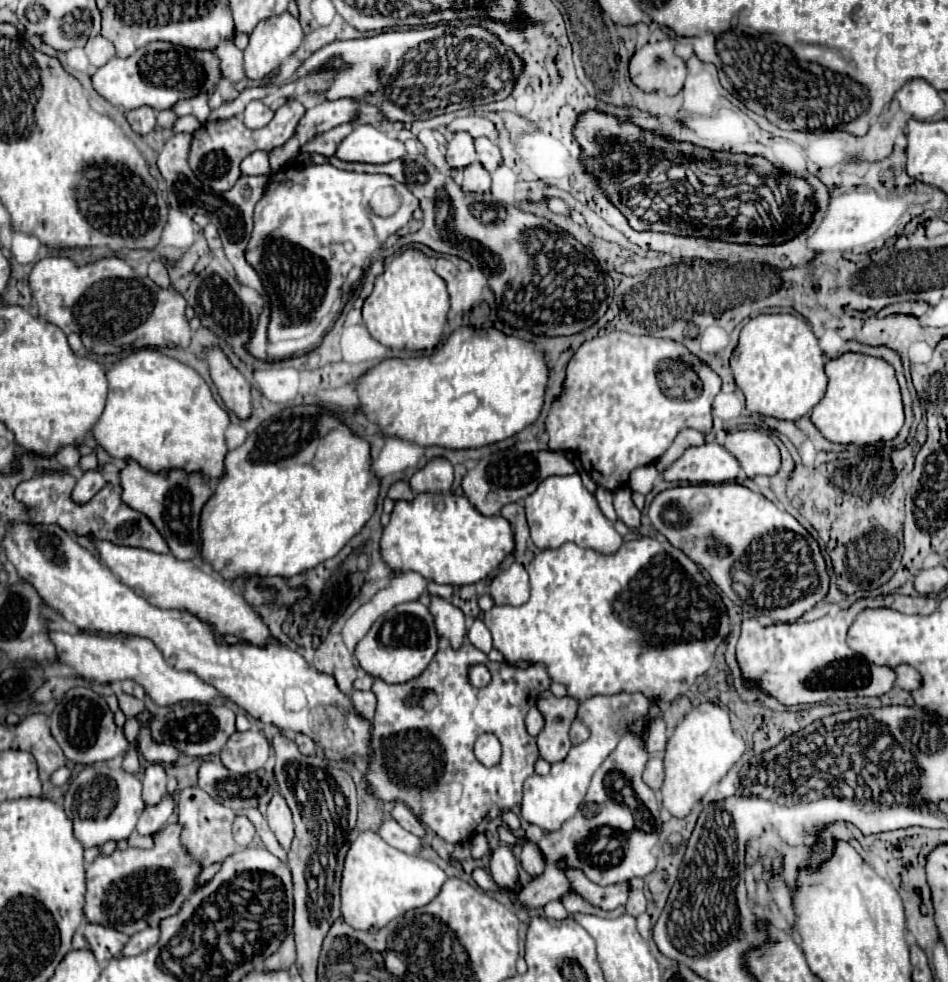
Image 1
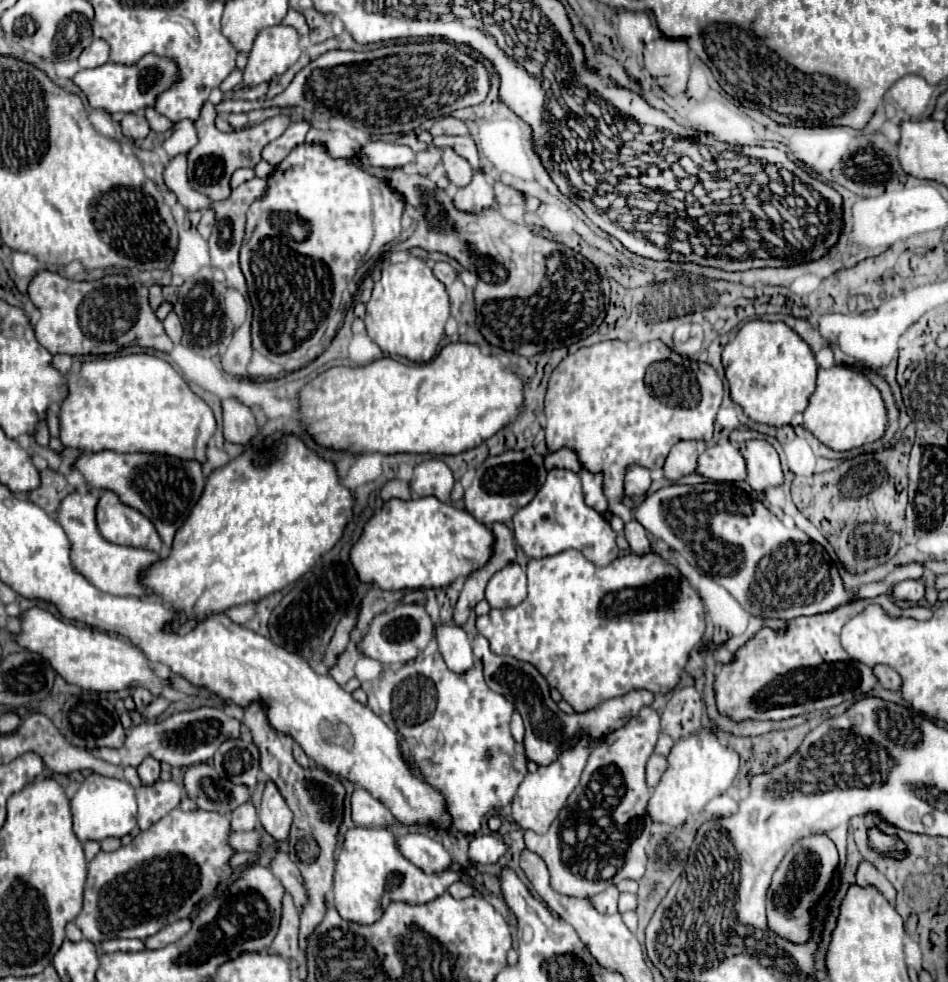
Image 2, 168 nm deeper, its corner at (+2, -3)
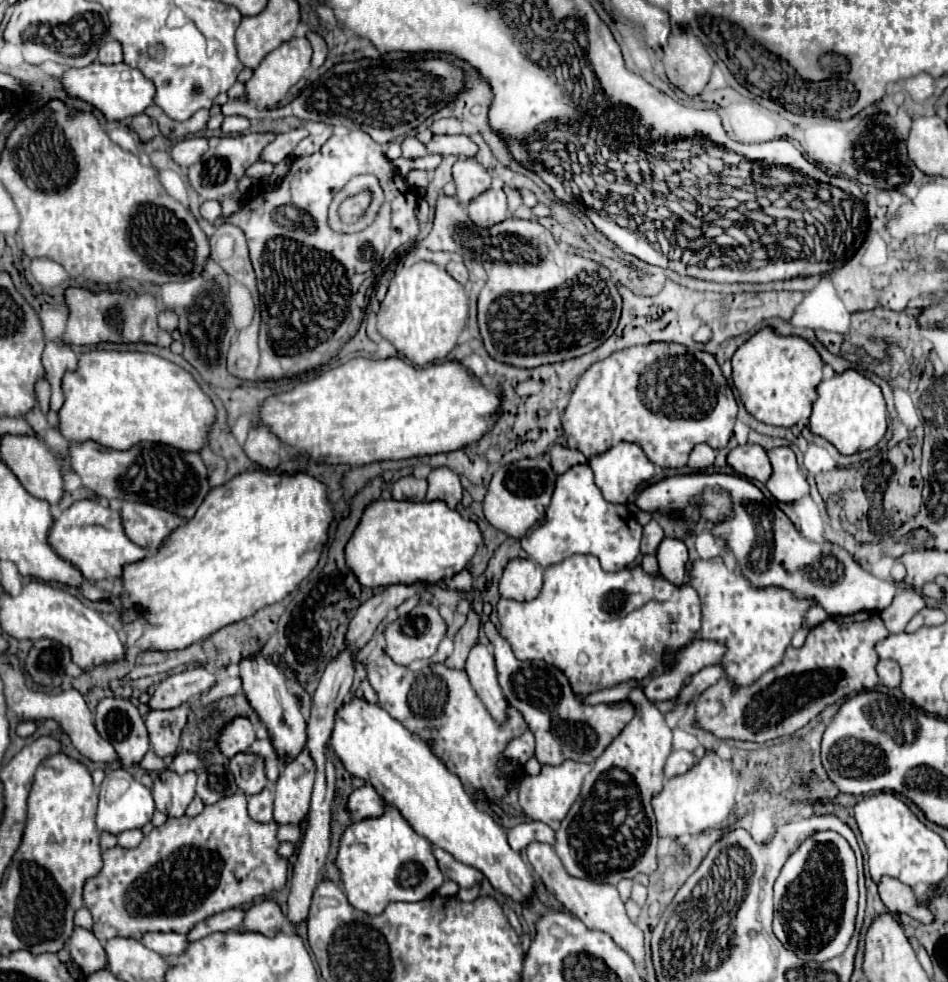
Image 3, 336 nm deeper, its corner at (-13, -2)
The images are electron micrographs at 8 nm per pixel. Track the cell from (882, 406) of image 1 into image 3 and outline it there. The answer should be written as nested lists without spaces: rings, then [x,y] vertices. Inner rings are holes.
[[[849,369],[817,385],[817,399],[809,419],[813,435],[827,439],[841,455],[853,455],[875,447],[887,431],[887,407],[881,389],[861,373]]]

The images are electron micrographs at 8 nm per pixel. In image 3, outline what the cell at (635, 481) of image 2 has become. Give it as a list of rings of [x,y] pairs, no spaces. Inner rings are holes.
[[[619,443],[605,453],[597,453],[589,457],[587,465],[595,473],[595,485],[601,489],[603,497],[611,503],[627,503],[627,499],[635,493],[635,489],[655,475],[655,465],[643,455],[643,449],[635,443]]]

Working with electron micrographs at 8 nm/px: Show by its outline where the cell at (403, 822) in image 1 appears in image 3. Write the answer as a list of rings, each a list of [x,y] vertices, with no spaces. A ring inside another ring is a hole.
[[[371,785],[355,789],[347,799],[347,811],[351,821],[361,821],[367,817],[381,815],[385,807],[385,801],[377,795],[377,791]]]

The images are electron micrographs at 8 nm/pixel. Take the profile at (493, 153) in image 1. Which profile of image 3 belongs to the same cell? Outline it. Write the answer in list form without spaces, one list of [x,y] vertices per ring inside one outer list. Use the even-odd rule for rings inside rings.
[[[433,135],[433,139],[425,147],[429,153],[455,157],[473,157],[477,153],[477,145],[467,135]]]

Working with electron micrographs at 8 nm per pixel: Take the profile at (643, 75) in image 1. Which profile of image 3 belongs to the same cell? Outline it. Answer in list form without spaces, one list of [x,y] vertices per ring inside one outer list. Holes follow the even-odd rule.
[[[675,31],[671,33],[665,49],[663,65],[669,81],[687,95],[695,97],[703,91],[711,77],[713,59],[695,35],[687,31]]]

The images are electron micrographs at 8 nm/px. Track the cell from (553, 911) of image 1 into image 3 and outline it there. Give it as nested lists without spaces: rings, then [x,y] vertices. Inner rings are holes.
[[[533,841],[527,845],[525,849],[529,863],[533,865],[535,873],[541,877],[541,881],[545,883],[545,887],[557,897],[557,901],[569,911],[573,913],[577,919],[581,919],[589,929],[601,929],[607,935],[611,935],[615,939],[615,943],[619,943],[619,947],[623,947],[623,951],[627,951],[631,955],[631,959],[635,961],[635,965],[643,965],[643,957],[645,957],[645,947],[643,947],[643,931],[639,931],[639,927],[627,917],[623,901],[617,893],[617,889],[609,883],[595,883],[591,879],[579,879],[573,877],[565,871],[561,859],[557,857],[555,849],[547,843],[539,843]]]

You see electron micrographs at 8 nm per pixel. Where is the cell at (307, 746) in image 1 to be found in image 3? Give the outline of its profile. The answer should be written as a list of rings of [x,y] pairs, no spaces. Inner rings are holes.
[[[307,749],[285,763],[275,787],[275,821],[279,825],[301,823],[305,819],[309,811],[313,779],[315,763],[311,763]]]

